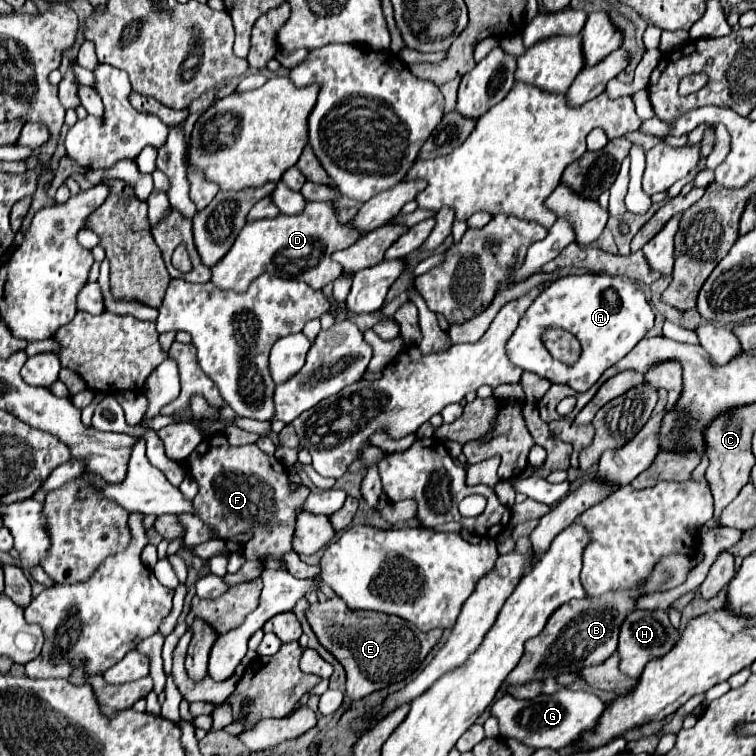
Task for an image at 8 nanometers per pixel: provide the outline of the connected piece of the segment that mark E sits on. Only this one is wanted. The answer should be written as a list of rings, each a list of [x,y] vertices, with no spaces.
[[[341,598],[311,604],[307,618],[319,642],[343,664],[347,672],[347,696],[351,700],[359,700],[411,676],[443,634],[441,628],[421,632],[411,622],[389,614],[349,610]]]

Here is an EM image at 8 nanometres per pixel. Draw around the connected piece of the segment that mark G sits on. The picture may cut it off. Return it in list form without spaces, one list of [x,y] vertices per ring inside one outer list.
[[[559,690],[555,694],[541,694],[533,700],[519,700],[511,694],[495,700],[491,704],[491,716],[499,720],[499,730],[503,738],[515,738],[531,748],[553,748],[561,750],[569,746],[579,734],[591,726],[595,726],[597,718],[605,710],[605,704],[591,692],[575,692],[575,690]]]

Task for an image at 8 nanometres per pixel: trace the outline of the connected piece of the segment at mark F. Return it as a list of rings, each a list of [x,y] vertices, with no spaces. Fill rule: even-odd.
[[[225,434],[203,438],[185,462],[189,462],[189,472],[199,484],[199,492],[193,498],[193,506],[197,506],[195,512],[213,528],[213,538],[231,540],[239,534],[251,534],[243,544],[245,558],[261,564],[275,560],[279,570],[285,570],[283,556],[293,550],[297,514],[309,496],[309,488],[299,486],[293,490],[287,468],[275,456],[259,450],[257,444],[231,446]],[[247,524],[249,528],[241,528]]]

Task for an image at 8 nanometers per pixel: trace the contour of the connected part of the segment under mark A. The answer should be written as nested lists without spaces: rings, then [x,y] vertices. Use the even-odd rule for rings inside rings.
[[[607,274],[559,276],[533,300],[533,304],[523,314],[521,322],[517,324],[517,330],[513,332],[513,336],[507,342],[507,356],[513,364],[517,364],[523,370],[535,372],[535,374],[539,374],[551,382],[557,382],[557,384],[569,384],[577,392],[585,392],[587,388],[593,386],[593,382],[597,382],[597,378],[609,366],[619,362],[647,334],[647,330],[653,326],[653,316],[655,316],[653,308],[649,306],[641,288],[637,284],[631,284],[623,278],[619,278],[619,276],[607,276]],[[549,328],[561,328],[561,330],[573,332],[577,336],[577,340],[581,342],[581,348],[583,348],[579,362],[575,362],[573,366],[567,366],[549,354],[549,350],[543,344],[543,332]]]

